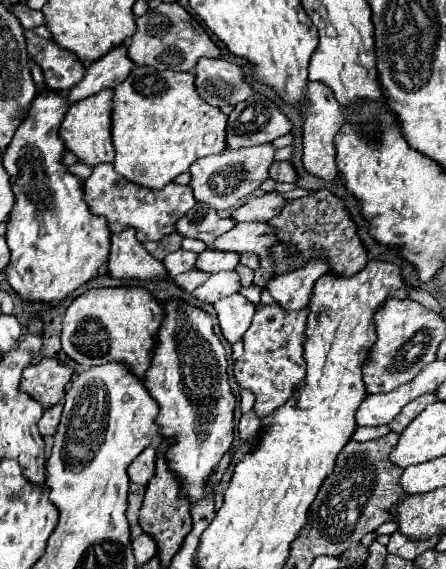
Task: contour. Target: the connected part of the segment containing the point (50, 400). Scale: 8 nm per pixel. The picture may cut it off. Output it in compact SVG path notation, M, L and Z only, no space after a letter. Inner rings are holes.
M43 358L41 362L29 364L23 370L21 390L39 400L43 408L51 408L65 396L65 386L71 382L71 378L73 368L69 364L63 364L57 358Z

